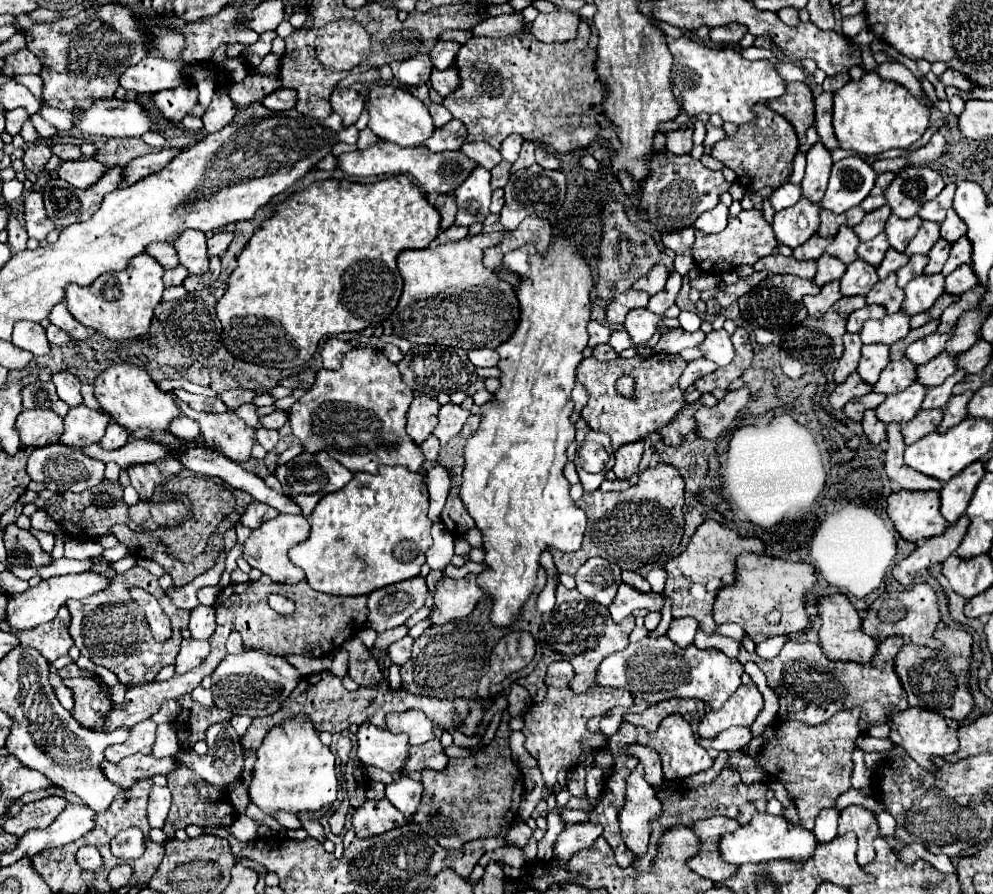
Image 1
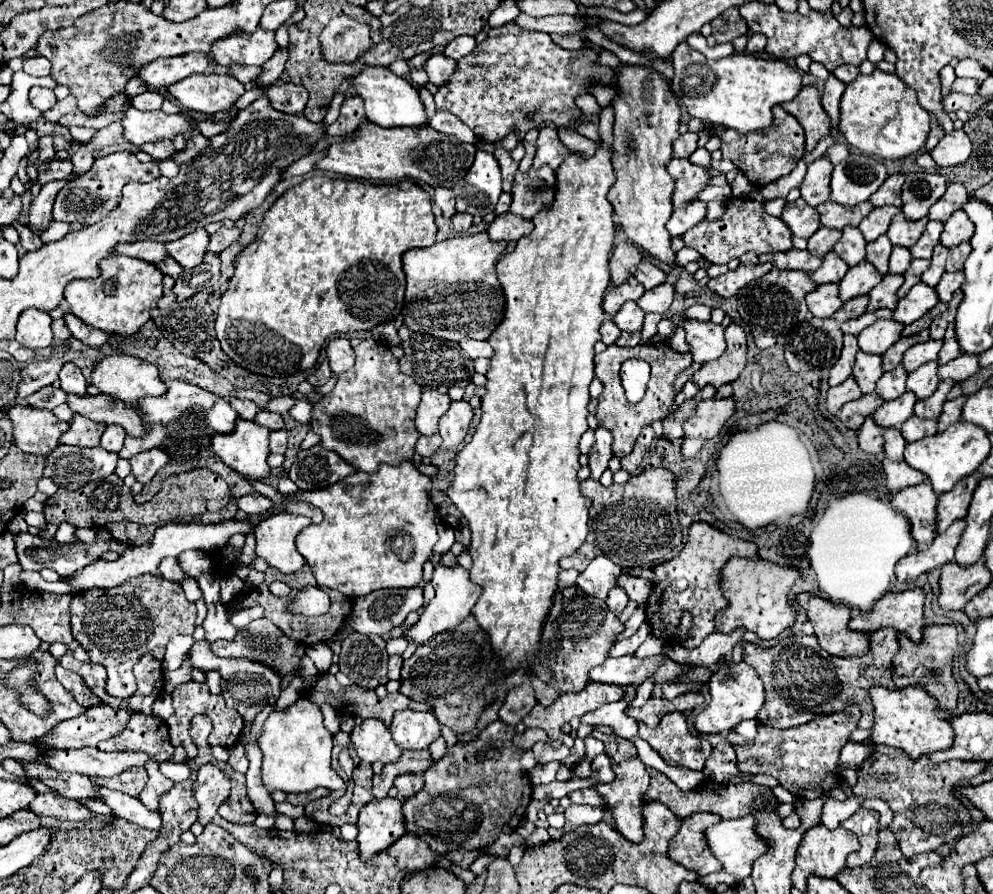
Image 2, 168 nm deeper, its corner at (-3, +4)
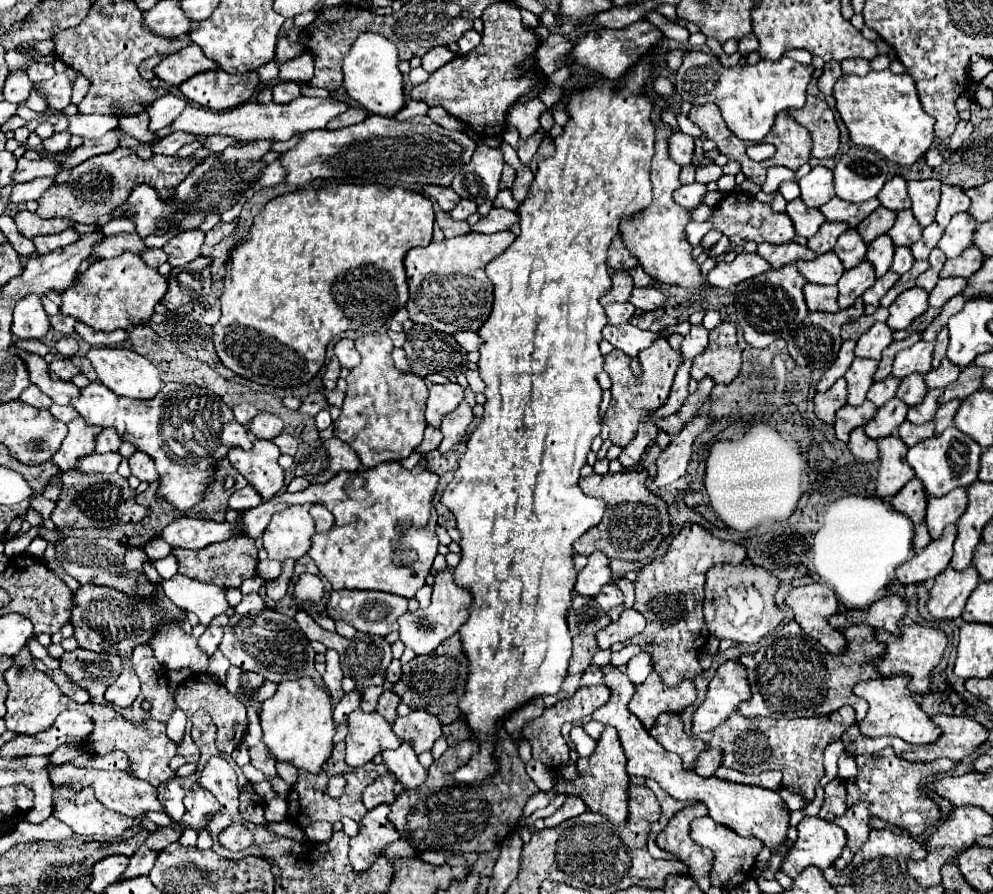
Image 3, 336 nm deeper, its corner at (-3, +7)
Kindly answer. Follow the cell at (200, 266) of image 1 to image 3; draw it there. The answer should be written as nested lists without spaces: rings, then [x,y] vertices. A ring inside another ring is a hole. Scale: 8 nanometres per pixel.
[[[195,229],[195,231],[179,233],[171,241],[167,241],[163,251],[169,257],[167,259],[169,265],[171,267],[181,267],[181,265],[187,265],[193,259],[197,259],[201,255],[203,239],[205,239],[205,233],[201,229]]]

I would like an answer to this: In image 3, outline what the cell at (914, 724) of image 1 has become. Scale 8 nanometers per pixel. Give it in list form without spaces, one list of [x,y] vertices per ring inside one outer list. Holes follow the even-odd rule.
[[[881,677],[881,679],[871,679],[871,681],[861,681],[853,687],[855,695],[867,699],[869,711],[865,719],[859,723],[859,729],[865,737],[881,737],[881,735],[897,735],[903,741],[911,745],[925,745],[931,741],[937,741],[941,737],[941,729],[931,723],[931,717],[919,707],[915,701],[915,695],[907,689],[909,677]]]

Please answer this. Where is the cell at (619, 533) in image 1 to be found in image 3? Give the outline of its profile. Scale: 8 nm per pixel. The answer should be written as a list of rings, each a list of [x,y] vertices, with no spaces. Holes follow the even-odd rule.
[[[621,471],[607,475],[589,475],[579,479],[579,487],[589,497],[599,497],[605,501],[605,513],[599,525],[589,529],[579,541],[573,543],[573,551],[589,557],[593,551],[603,551],[609,559],[641,561],[653,555],[659,545],[669,537],[671,523],[667,513],[667,503],[647,489],[649,473],[641,471]]]

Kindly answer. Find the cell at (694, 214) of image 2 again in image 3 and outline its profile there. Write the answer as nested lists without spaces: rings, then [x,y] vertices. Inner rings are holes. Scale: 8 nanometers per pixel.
[[[691,183],[691,185],[681,185],[675,193],[673,193],[673,199],[677,205],[681,205],[683,209],[687,211],[693,211],[695,207],[699,207],[705,199],[705,193],[707,193],[707,187],[701,185],[701,183]]]

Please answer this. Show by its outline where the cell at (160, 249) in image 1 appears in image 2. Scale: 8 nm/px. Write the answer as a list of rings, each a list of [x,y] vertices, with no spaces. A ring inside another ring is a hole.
[[[125,242],[125,244],[117,244],[113,248],[113,254],[125,254],[125,256],[131,256],[131,258],[145,260],[149,264],[157,264],[163,258],[167,258],[165,244],[155,244],[155,242]]]

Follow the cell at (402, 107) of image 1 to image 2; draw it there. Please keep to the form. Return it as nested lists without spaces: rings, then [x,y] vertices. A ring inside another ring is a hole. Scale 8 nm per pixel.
[[[363,66],[363,70],[353,78],[353,88],[363,98],[367,120],[373,124],[379,124],[383,128],[427,124],[417,88],[413,88],[409,80],[395,76],[387,66]]]

